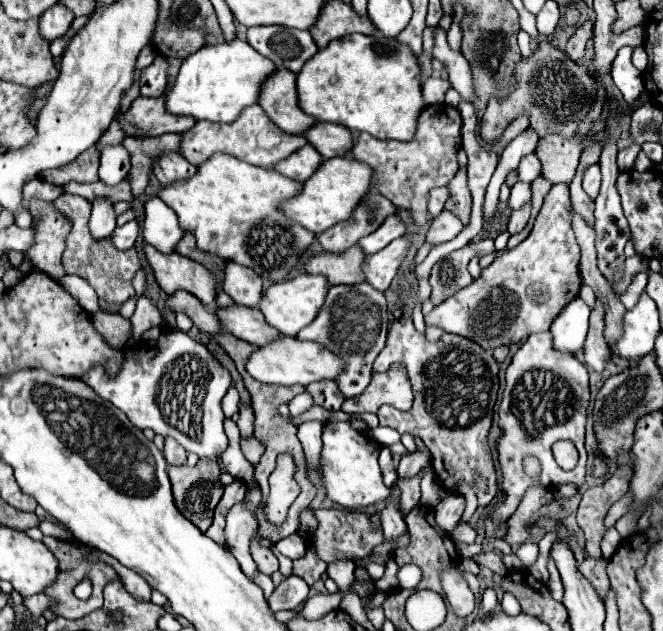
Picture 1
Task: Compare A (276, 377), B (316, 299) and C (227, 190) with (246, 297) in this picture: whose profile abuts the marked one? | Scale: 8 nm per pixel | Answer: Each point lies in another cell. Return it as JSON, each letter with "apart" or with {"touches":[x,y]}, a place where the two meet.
{"A":"apart","B":{"touches":[261,296]},"C":{"touches":[249,268]}}

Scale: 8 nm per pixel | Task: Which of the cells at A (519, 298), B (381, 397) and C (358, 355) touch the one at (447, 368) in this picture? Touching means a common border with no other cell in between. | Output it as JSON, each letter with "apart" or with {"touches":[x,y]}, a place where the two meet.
{"A":{"touches":[469,338]},"B":{"touches":[408,381]},"C":{"touches":[381,349]}}

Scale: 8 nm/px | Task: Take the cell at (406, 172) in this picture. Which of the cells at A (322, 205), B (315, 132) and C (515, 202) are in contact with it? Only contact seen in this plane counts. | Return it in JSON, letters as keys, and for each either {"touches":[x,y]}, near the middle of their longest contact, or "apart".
{"A":{"touches":[364,163]},"B":{"touches":[352,145]},"C":"apart"}

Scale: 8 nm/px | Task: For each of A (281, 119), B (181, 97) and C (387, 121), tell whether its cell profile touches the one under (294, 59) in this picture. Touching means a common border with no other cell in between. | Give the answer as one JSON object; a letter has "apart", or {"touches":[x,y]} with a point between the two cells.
{"A":{"touches":[288,69]},"B":{"touches":[261,54]},"C":{"touches":[306,60]}}

